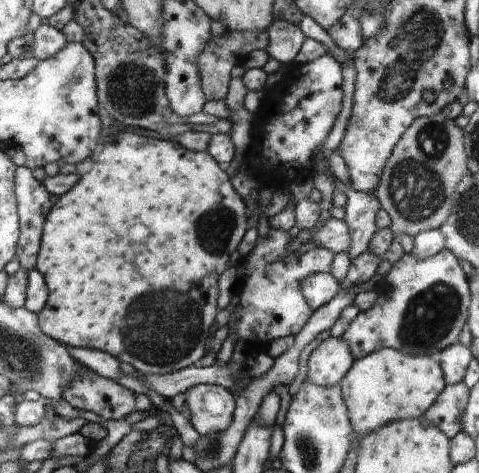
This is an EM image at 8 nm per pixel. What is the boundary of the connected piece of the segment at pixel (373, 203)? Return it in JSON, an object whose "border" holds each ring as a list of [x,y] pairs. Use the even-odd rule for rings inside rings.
{"border":[[[340,175],[336,176],[334,186],[347,196],[344,222],[351,238],[347,254],[352,260],[367,251],[368,243],[377,231],[375,218],[381,204],[375,194],[354,190]]]}

